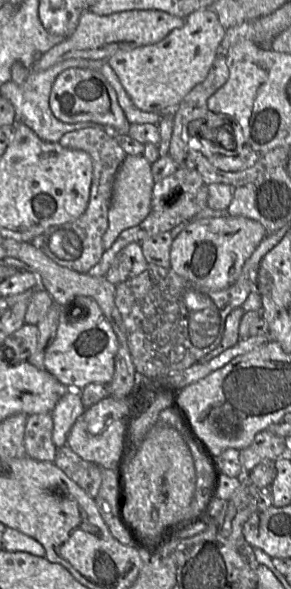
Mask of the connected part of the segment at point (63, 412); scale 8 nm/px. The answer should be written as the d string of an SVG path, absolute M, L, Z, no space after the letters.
M69 390L57 402L51 412L53 419L52 440L57 448L67 443L74 423L84 414L85 410L80 398L80 390Z

